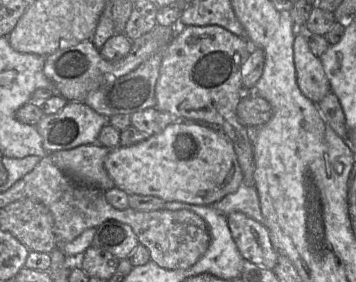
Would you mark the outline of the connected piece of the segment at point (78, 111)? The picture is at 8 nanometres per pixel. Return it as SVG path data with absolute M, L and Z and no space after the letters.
M68 102L61 111L44 115L36 124L36 129L49 154L97 143L99 133L107 121L105 116L83 102Z

